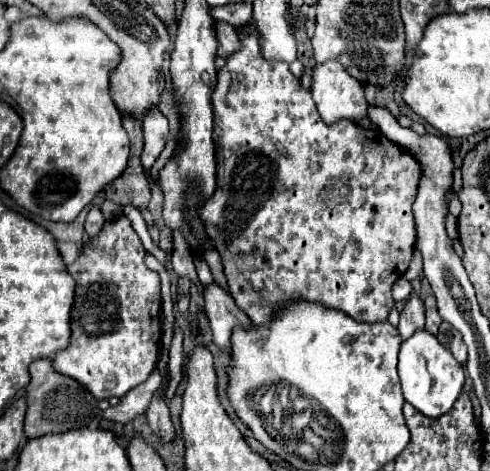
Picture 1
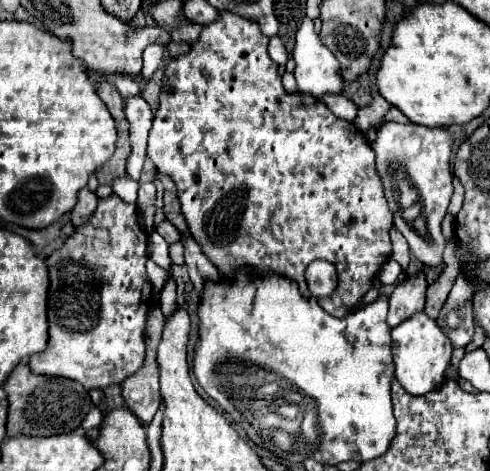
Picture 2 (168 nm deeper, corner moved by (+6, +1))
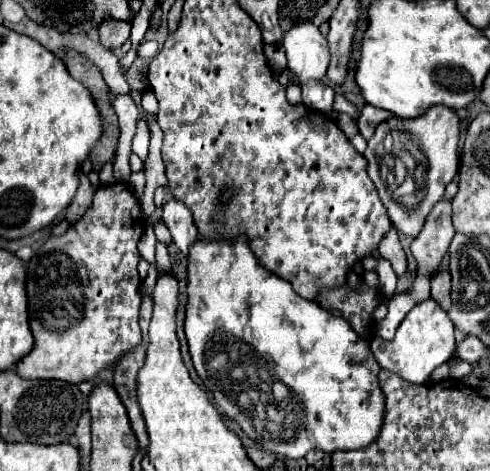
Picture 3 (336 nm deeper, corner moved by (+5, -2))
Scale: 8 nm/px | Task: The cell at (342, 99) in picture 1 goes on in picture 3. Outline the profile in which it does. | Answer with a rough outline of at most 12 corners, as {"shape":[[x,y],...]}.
{"shape":[[313,23],[283,37],[287,65],[301,81],[325,81],[327,39]]}

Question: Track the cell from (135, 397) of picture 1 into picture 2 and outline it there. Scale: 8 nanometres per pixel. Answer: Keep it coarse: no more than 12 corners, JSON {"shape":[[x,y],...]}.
{"shape":[[94,406],[82,422],[84,430],[100,426],[102,412]]}

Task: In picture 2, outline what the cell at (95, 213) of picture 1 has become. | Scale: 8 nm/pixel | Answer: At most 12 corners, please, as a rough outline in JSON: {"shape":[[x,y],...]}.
{"shape":[[88,188],[78,192],[72,224],[78,228],[96,210],[98,198]]}

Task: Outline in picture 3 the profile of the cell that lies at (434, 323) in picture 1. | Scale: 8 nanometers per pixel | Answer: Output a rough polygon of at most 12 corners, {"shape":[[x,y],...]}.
{"shape":[[437,271],[431,281],[431,299],[441,309],[451,305],[451,277]]}

